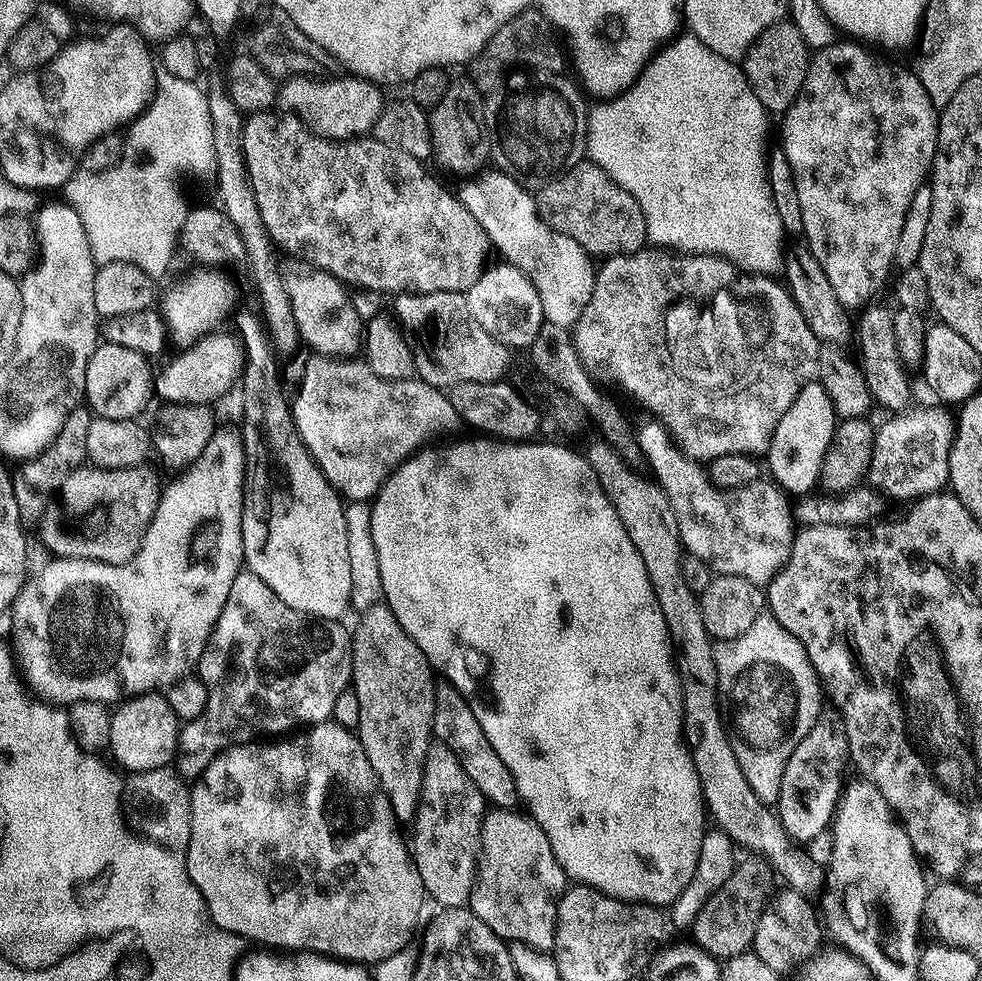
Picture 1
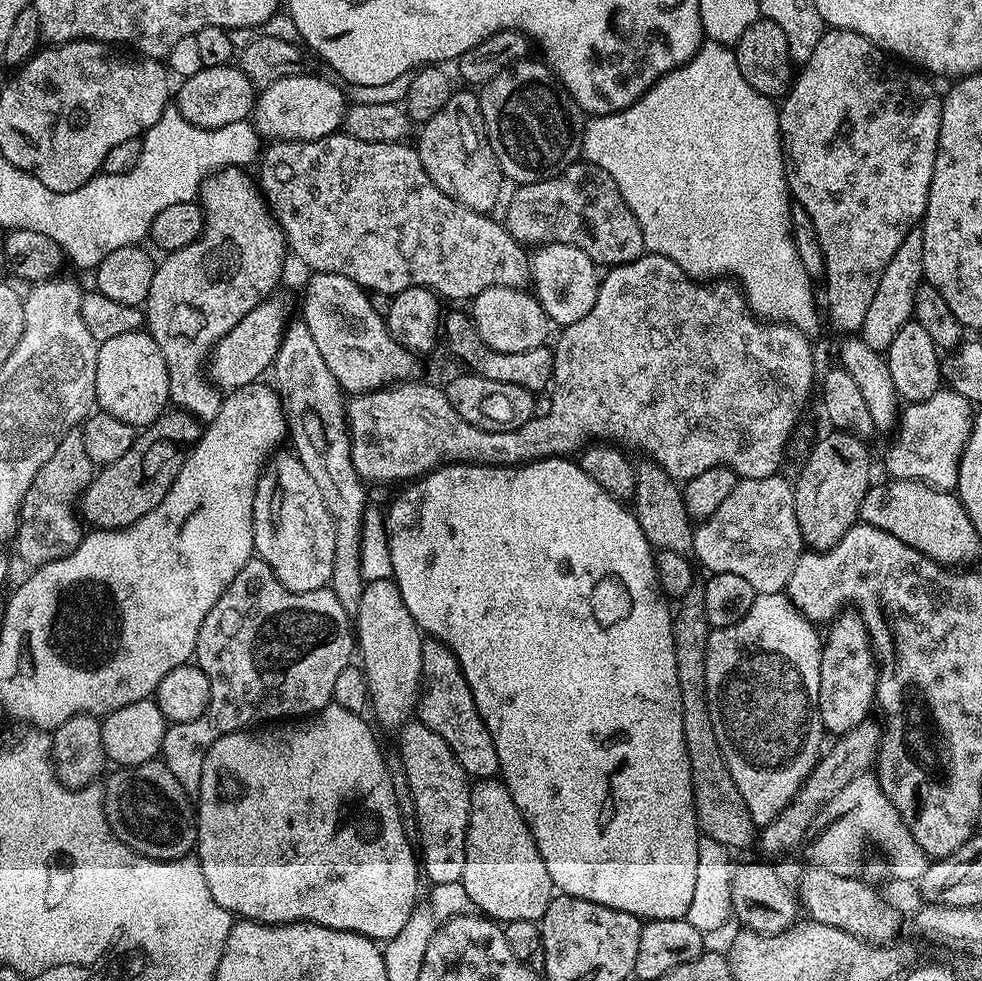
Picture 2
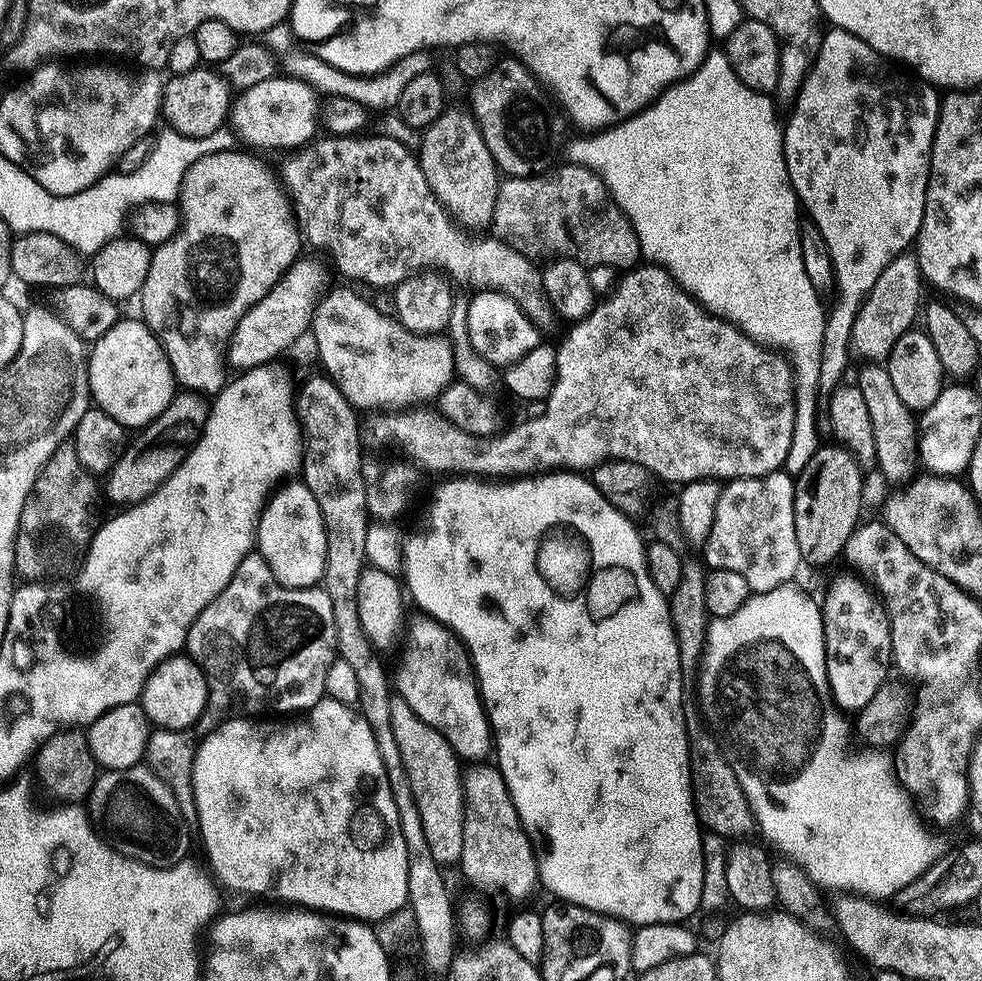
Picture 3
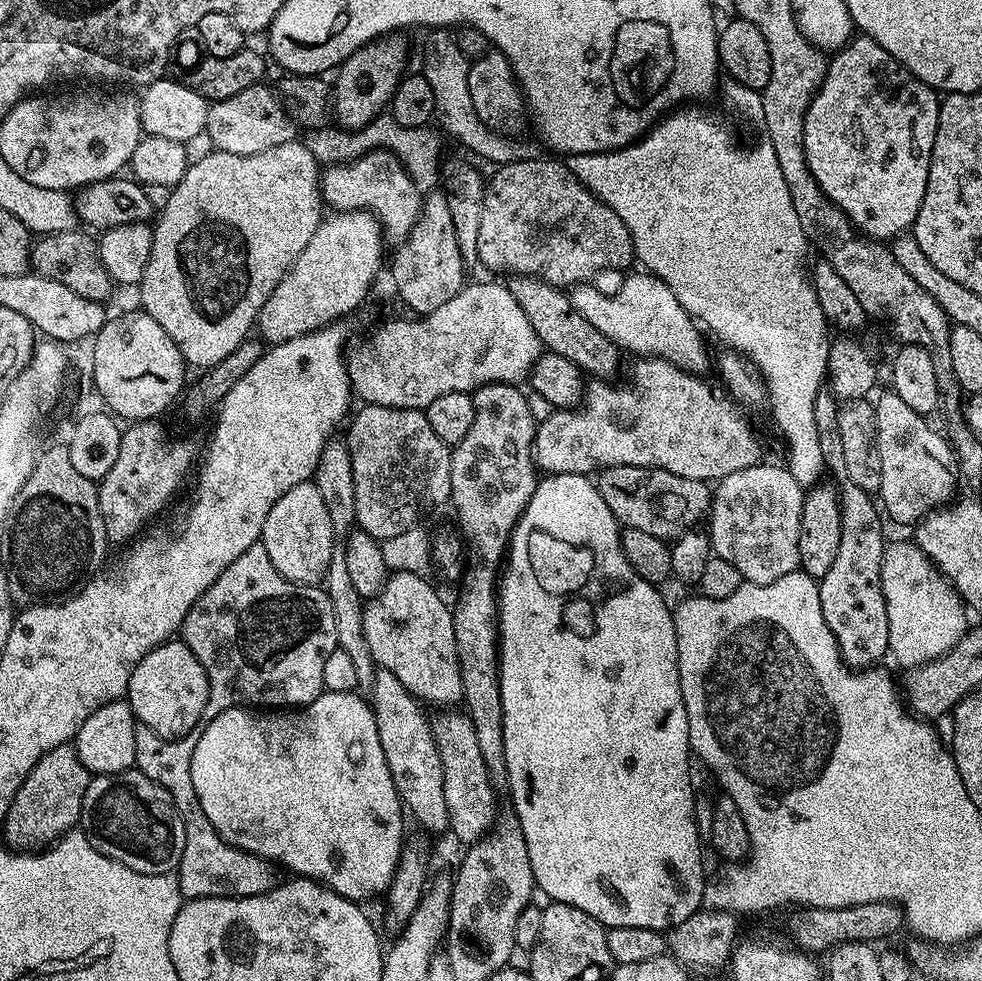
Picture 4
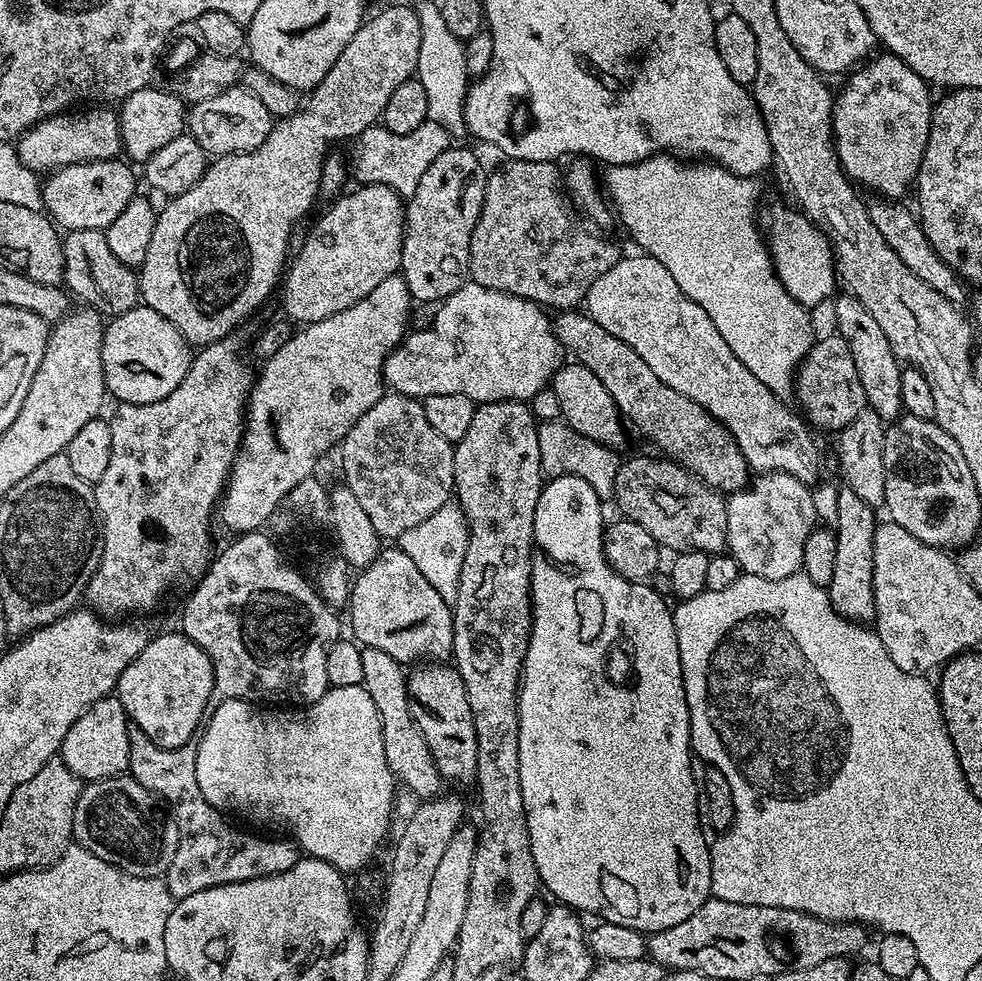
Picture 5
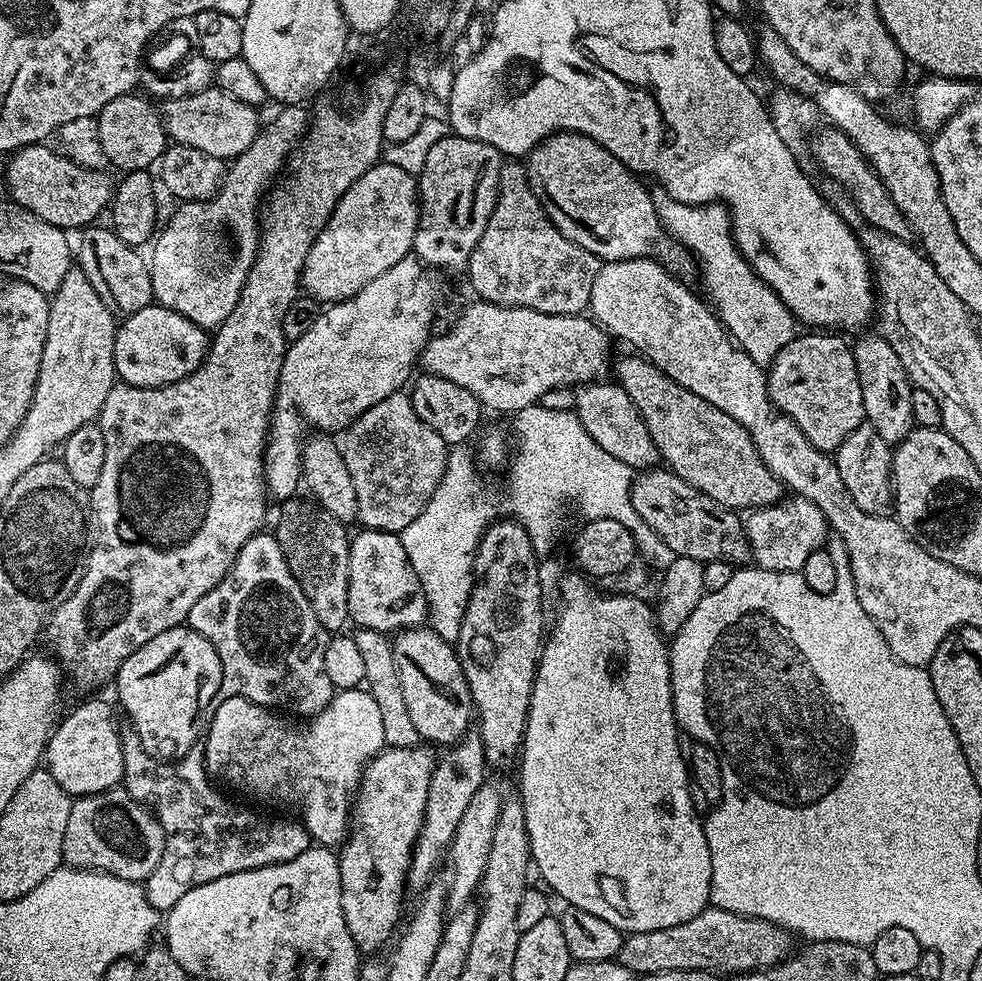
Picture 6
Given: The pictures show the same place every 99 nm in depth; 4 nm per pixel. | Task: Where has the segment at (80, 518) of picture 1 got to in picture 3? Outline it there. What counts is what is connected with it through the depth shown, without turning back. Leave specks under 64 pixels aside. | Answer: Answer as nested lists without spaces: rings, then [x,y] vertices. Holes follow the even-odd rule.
[[[180,390],[173,396],[172,401],[166,406],[166,410],[162,410],[162,414],[158,414],[158,418],[153,420],[139,433],[140,436],[136,441],[129,443],[124,451],[120,453],[120,457],[116,460],[116,465],[112,467],[108,480],[108,496],[114,503],[120,504],[116,506],[127,506],[130,504],[139,504],[150,494],[154,494],[162,486],[162,482],[166,478],[170,478],[170,474],[174,474],[174,470],[186,458],[186,454],[195,444],[200,441],[200,435],[204,433],[204,427],[208,421],[208,410],[210,400],[207,395],[198,393],[193,390]]]

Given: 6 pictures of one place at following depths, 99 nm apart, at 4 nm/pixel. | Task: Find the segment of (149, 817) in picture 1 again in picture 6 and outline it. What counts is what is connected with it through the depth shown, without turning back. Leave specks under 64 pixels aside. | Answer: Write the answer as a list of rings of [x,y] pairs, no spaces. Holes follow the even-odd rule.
[[[123,786],[73,799],[64,839],[64,864],[67,867],[91,868],[94,872],[143,882],[158,862],[162,862],[163,853],[162,826]]]

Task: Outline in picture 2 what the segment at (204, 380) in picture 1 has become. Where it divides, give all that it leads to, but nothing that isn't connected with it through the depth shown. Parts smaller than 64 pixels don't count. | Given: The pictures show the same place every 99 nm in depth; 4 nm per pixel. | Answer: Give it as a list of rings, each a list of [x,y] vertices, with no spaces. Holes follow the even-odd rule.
[[[265,298],[250,314],[241,318],[217,343],[210,353],[206,372],[211,383],[220,390],[235,390],[255,385],[260,375],[267,373],[276,356],[276,347],[283,335],[284,310],[280,303]]]

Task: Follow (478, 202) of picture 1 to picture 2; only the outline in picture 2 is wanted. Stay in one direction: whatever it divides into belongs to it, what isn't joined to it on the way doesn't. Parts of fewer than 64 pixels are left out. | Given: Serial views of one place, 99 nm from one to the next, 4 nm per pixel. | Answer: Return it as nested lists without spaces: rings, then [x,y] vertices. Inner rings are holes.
[[[542,244],[527,261],[530,288],[542,310],[553,325],[560,324],[561,329],[568,328],[583,318],[586,311],[587,294],[595,293],[598,287],[598,272],[587,259],[578,258],[575,248],[569,244]],[[580,259],[580,260],[576,260]],[[596,272],[597,276],[596,276]]]

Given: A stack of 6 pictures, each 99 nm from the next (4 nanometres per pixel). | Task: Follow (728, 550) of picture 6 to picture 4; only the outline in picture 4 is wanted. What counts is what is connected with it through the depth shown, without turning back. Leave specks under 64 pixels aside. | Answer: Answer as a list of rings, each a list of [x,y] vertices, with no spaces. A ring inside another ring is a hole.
[[[614,466],[605,468],[595,481],[606,506],[624,528],[643,530],[654,538],[675,542],[678,537],[693,531],[700,519],[709,515],[713,489],[703,480],[682,478],[661,468]]]

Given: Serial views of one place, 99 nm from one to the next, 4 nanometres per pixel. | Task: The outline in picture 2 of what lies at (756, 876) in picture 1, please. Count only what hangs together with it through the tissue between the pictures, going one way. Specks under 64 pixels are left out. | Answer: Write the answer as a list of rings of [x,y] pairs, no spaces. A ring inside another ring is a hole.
[[[865,719],[851,732],[841,735],[840,740],[832,749],[825,751],[817,759],[816,767],[805,778],[796,792],[796,797],[777,814],[774,819],[767,821],[759,831],[758,847],[766,854],[788,854],[791,848],[796,848],[804,840],[812,819],[820,812],[824,803],[833,801],[839,792],[845,791],[851,785],[855,776],[867,773],[878,751],[881,729],[871,724],[871,719]]]

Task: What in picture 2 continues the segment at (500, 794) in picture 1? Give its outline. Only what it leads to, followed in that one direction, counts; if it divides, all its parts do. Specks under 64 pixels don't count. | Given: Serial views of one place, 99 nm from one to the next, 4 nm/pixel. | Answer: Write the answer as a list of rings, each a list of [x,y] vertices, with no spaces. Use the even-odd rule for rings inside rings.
[[[428,638],[421,643],[420,661],[424,665],[420,671],[423,691],[418,696],[419,723],[426,725],[431,732],[448,743],[454,758],[469,777],[476,780],[493,779],[500,770],[496,747],[483,718],[476,712],[472,691],[466,682],[464,671],[456,661],[456,655],[448,645],[435,638]]]

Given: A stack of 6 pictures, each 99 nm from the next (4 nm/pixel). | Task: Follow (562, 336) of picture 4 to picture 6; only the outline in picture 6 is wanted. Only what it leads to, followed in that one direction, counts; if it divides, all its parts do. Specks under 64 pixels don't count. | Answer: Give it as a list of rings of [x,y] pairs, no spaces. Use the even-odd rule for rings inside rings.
[[[631,355],[622,357],[617,364],[615,361],[615,379],[630,394],[630,402],[642,414],[661,461],[674,475],[723,508],[751,510],[780,503],[782,482],[762,462],[750,434],[741,424],[718,410],[718,406],[710,406],[706,398],[698,398],[698,394],[678,386],[651,360]]]

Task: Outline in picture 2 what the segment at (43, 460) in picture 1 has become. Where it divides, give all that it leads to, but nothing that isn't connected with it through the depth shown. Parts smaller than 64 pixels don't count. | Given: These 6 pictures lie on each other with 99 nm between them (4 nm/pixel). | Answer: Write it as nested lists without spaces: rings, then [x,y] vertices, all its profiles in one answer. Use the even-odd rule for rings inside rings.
[[[73,426],[58,442],[58,446],[54,446],[54,454],[42,462],[42,470],[34,474],[34,482],[30,482],[30,490],[26,490],[26,496],[22,498],[14,545],[21,562],[29,564],[29,569],[35,570],[43,564],[69,556],[79,546],[82,531],[76,525],[78,516],[74,509],[93,475],[94,465],[86,454],[84,435],[79,427]]]

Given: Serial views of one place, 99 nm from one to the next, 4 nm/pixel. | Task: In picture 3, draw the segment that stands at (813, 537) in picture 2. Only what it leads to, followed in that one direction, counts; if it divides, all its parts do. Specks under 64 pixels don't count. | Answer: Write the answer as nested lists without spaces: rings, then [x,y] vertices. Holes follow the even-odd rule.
[[[825,443],[806,462],[806,470],[795,473],[794,483],[794,538],[798,538],[798,550],[801,561],[805,565],[813,564],[820,568],[823,564],[832,564],[836,559],[844,556],[846,542],[850,542],[850,534],[854,534],[861,523],[860,503],[864,500],[865,473],[860,463],[850,453],[835,443]]]

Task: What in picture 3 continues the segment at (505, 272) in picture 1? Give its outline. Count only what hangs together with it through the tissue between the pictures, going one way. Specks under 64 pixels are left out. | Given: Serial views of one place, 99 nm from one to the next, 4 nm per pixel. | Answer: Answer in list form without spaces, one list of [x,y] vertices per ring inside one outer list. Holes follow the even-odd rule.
[[[480,290],[475,293],[476,297],[468,300],[468,342],[474,351],[484,360],[497,366],[507,366],[522,359],[530,350],[534,350],[542,342],[541,329],[526,318],[526,314],[519,308],[510,297],[502,292]]]

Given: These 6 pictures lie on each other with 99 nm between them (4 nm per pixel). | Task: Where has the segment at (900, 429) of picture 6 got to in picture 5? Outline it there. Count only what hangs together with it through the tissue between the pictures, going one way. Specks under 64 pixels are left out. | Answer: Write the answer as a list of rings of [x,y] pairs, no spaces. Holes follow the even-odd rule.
[[[837,295],[831,305],[832,316],[836,319],[835,331],[843,340],[848,341],[850,354],[854,357],[854,367],[858,370],[858,378],[862,381],[867,407],[878,413],[881,421],[895,421],[904,412],[901,361],[896,359],[890,341],[886,339],[885,332],[878,327],[878,321],[870,314],[870,310],[866,310],[866,306],[862,306],[862,302],[856,296],[843,295]]]

